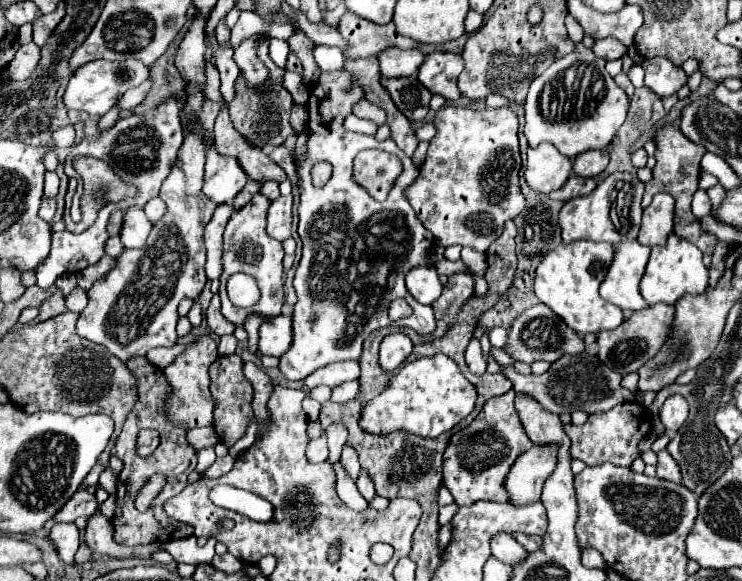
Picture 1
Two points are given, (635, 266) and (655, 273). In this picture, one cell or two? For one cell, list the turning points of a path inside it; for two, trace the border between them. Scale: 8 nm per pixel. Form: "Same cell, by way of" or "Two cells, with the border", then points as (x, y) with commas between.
Two cells, with the border (648, 306), (639, 291), (639, 285), (641, 277), (645, 274), (652, 248)

